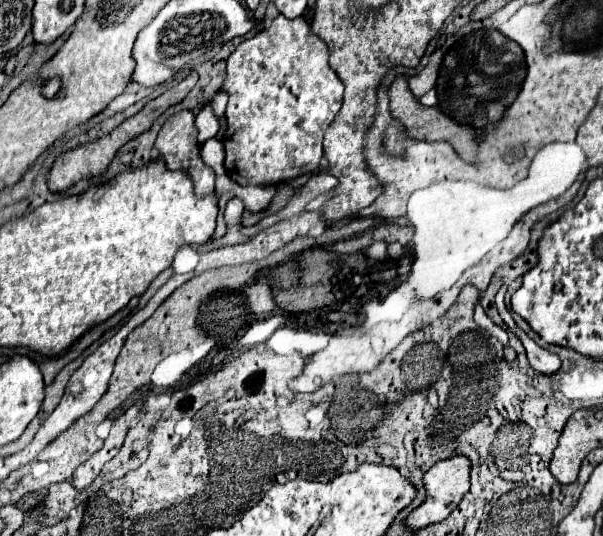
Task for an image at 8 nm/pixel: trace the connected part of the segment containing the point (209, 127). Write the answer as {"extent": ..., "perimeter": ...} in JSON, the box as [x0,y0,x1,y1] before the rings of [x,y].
{"extent":[194,106,220,146],"perimeter":[[[206,106],[204,110],[198,112],[194,126],[196,126],[196,130],[198,130],[198,146],[202,146],[206,140],[214,138],[216,132],[218,132],[218,128],[220,128],[218,118],[214,116],[214,112],[212,112],[210,106]]]}

